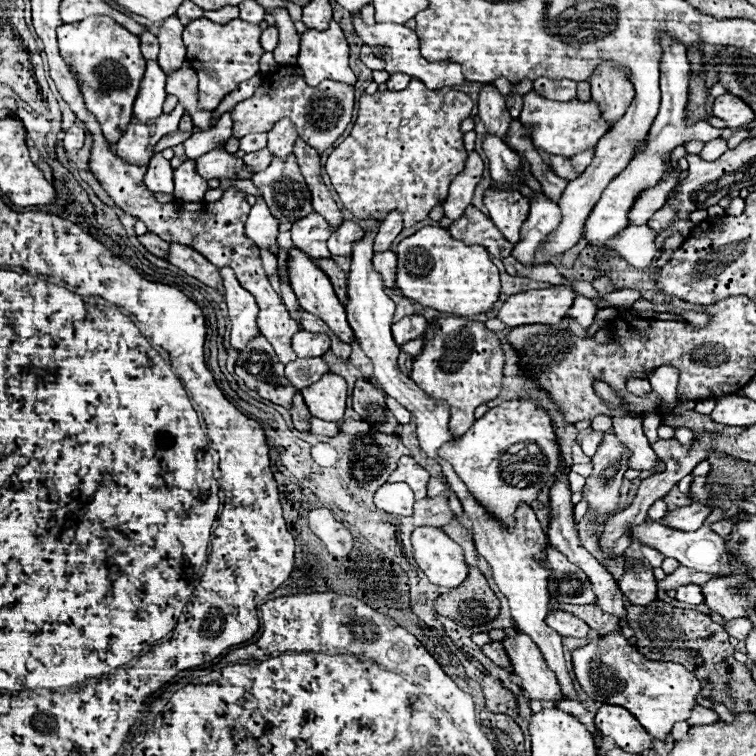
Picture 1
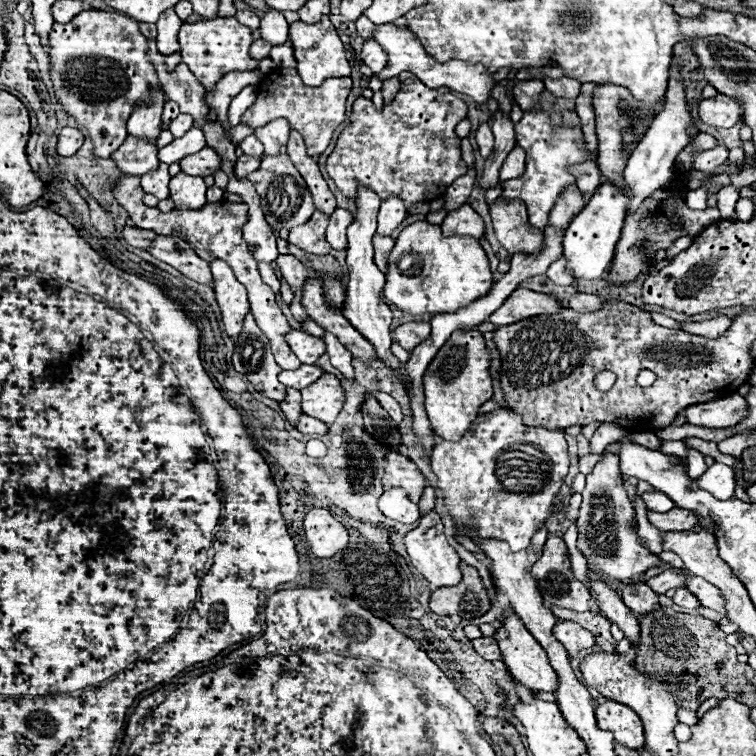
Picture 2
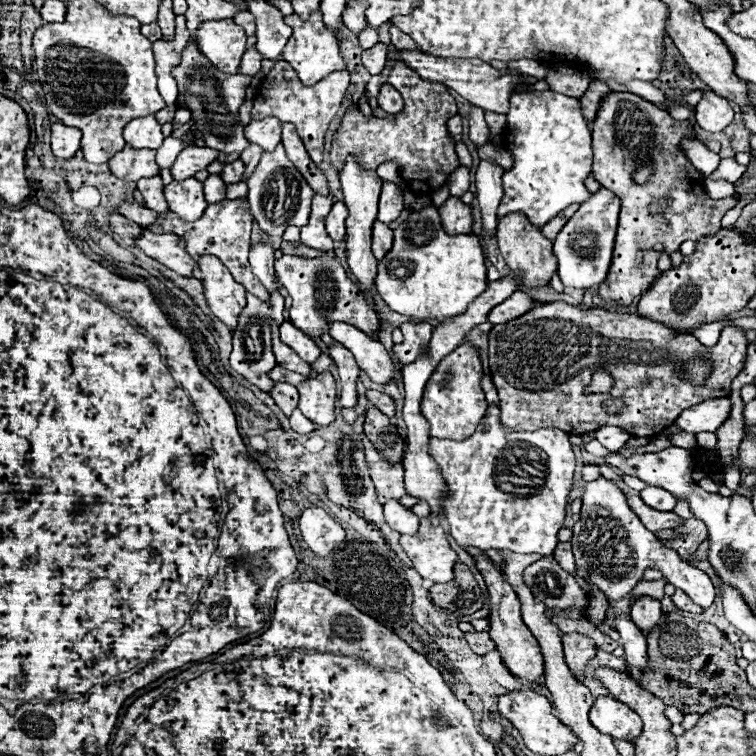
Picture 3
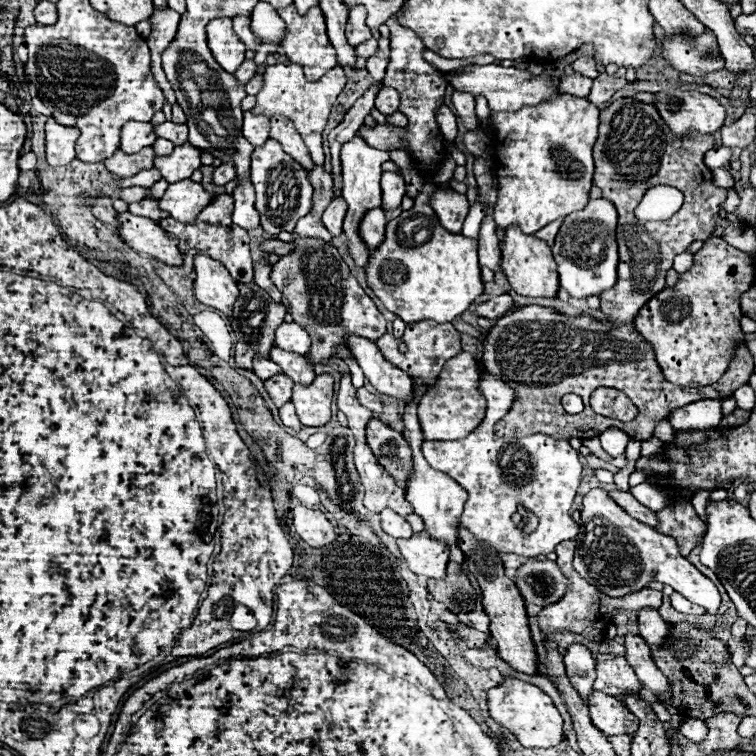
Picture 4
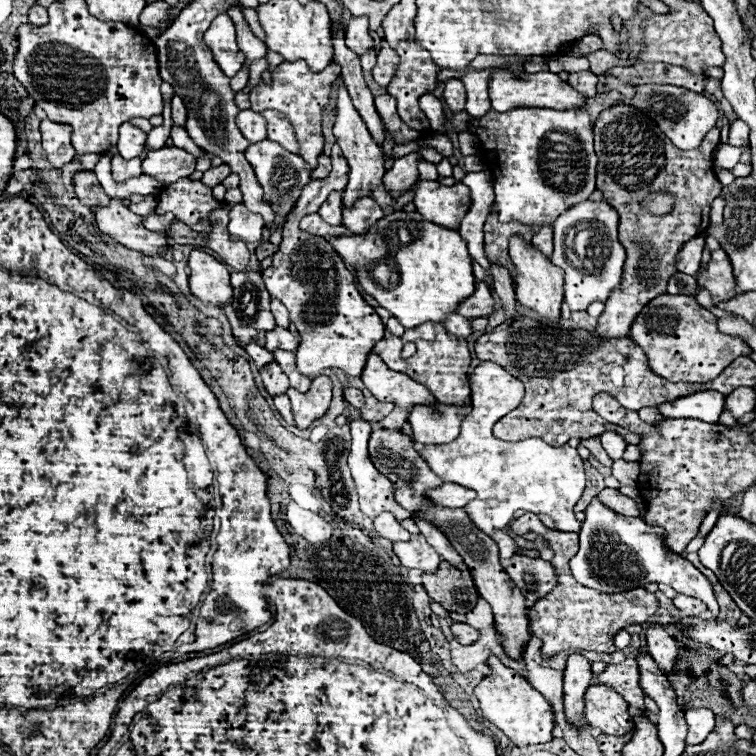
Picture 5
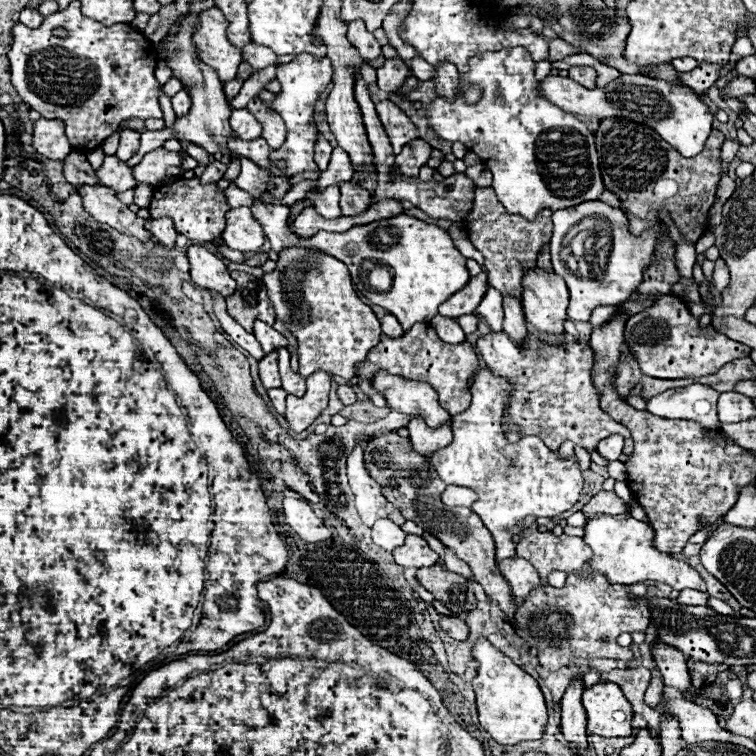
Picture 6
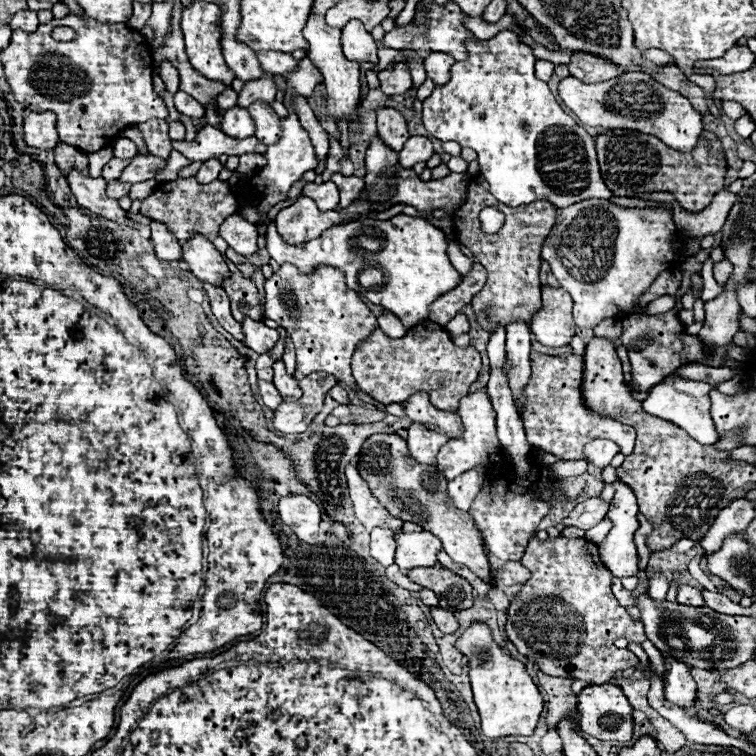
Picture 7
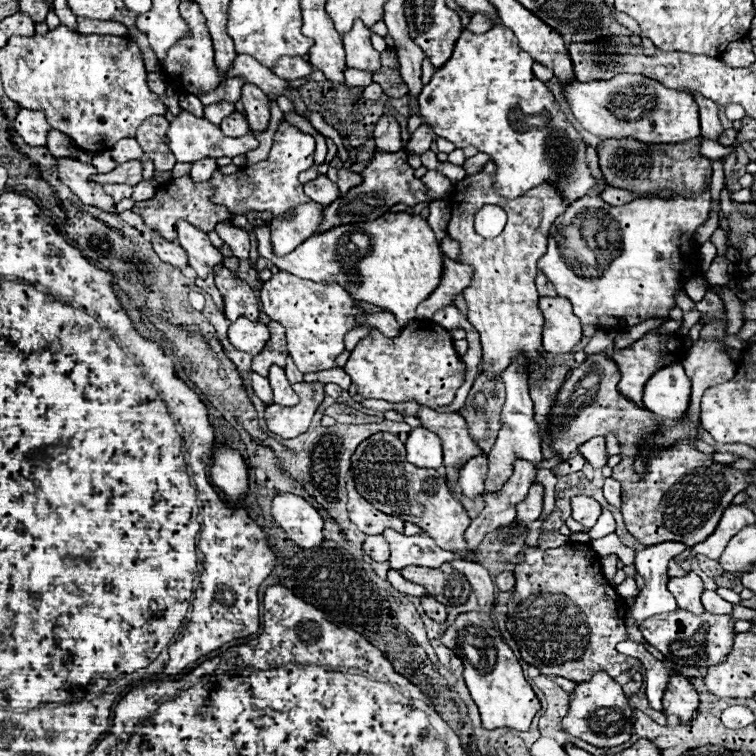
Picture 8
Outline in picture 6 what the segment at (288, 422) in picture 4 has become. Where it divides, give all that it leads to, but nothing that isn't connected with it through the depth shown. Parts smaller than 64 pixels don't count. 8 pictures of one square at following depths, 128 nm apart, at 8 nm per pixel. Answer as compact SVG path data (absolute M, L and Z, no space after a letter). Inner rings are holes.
M272 388L272 390L268 390L268 396L270 396L270 402L272 402L274 410L276 410L278 414L284 414L284 412L286 412L286 404L284 404L286 392L284 392L282 388Z

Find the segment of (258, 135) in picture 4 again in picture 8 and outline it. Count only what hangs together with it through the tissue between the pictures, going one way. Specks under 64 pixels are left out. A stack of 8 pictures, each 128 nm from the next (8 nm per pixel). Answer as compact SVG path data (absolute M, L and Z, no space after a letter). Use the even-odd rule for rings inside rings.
M238 110L232 112L230 116L226 116L226 120L222 120L220 128L222 128L222 132L226 136L232 136L232 138L238 138L238 136L244 136L244 134L250 132L248 122L246 122L246 116L240 114Z

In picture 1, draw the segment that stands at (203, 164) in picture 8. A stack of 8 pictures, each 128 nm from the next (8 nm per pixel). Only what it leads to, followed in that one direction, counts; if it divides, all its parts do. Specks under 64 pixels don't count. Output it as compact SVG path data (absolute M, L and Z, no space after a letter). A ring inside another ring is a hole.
M262 148L258 152L246 154L244 156L244 164L250 166L250 168L254 168L254 172L258 172L258 170L264 170L272 162L272 158L274 158L274 154L268 148Z

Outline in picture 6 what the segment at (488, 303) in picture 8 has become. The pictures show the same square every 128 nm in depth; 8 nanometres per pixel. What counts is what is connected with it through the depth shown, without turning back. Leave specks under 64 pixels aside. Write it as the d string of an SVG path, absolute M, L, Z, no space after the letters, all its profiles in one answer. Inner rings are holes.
M478 188L476 200L470 214L464 218L464 228L472 244L482 252L486 258L488 268L488 282L500 292L506 292L514 298L522 296L522 274L524 266L532 268L536 264L538 250L548 244L552 236L552 212L542 210L534 222L522 220L522 216L508 216L498 198L494 196L492 188Z

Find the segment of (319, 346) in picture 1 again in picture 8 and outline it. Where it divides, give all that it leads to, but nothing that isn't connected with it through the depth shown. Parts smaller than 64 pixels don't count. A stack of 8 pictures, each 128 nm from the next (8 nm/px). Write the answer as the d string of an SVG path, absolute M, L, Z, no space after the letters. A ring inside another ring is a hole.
M238 318L234 324L228 328L228 338L230 342L248 354L258 354L264 350L266 342L270 340L270 330L262 322L250 322L248 318Z

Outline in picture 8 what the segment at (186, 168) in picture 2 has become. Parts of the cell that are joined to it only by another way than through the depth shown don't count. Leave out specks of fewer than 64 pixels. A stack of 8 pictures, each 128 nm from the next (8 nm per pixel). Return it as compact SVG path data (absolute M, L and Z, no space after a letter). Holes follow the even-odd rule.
M130 160L126 164L118 164L112 172L108 174L94 174L92 180L98 184L128 184L128 186L136 186L138 182L142 182L142 162L140 160Z

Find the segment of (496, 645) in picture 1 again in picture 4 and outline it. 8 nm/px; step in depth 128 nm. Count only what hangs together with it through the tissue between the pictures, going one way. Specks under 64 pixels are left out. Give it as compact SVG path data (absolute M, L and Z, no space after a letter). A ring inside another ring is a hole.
M458 626L456 634L466 642L468 648L482 648L482 646L486 646L486 640L488 640L488 634L474 630L470 626Z

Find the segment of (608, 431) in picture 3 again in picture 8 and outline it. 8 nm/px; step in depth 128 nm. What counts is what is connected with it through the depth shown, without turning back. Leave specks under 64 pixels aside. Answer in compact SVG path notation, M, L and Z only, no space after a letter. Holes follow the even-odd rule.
M594 436L588 442L584 442L578 452L586 458L586 462L590 462L594 468L604 468L608 462L608 454L606 454L606 442L604 436Z

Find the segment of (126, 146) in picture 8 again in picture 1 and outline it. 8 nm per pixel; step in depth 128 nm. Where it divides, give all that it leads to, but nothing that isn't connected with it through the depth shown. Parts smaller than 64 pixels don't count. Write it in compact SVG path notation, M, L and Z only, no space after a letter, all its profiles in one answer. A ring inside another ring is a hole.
M148 60L146 66L146 74L140 82L140 92L136 96L136 104L134 104L134 116L142 122L150 120L150 118L158 118L162 114L162 106L166 100L166 74L162 72L162 68L158 66L156 60Z

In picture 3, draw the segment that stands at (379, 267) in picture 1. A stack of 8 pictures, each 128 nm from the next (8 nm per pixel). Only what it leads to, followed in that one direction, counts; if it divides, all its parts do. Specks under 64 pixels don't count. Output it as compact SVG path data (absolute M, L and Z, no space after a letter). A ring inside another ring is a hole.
M376 220L372 232L372 252L378 260L382 260L390 248L392 248L392 230L386 224Z

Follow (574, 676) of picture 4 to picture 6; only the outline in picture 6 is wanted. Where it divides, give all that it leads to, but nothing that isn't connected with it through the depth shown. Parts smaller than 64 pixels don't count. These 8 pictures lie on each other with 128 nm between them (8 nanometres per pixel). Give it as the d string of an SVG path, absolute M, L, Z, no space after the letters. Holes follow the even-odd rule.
M576 676L562 696L562 734L572 748L586 748L588 746L588 732L586 732L586 710L582 708L582 692L584 682L582 676Z

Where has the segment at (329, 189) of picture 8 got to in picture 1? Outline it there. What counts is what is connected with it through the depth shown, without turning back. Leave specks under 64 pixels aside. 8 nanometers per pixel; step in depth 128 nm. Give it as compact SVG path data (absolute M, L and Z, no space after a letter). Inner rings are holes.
M344 220L328 240L328 248L334 256L352 256L352 246L364 236L364 230L352 220Z

